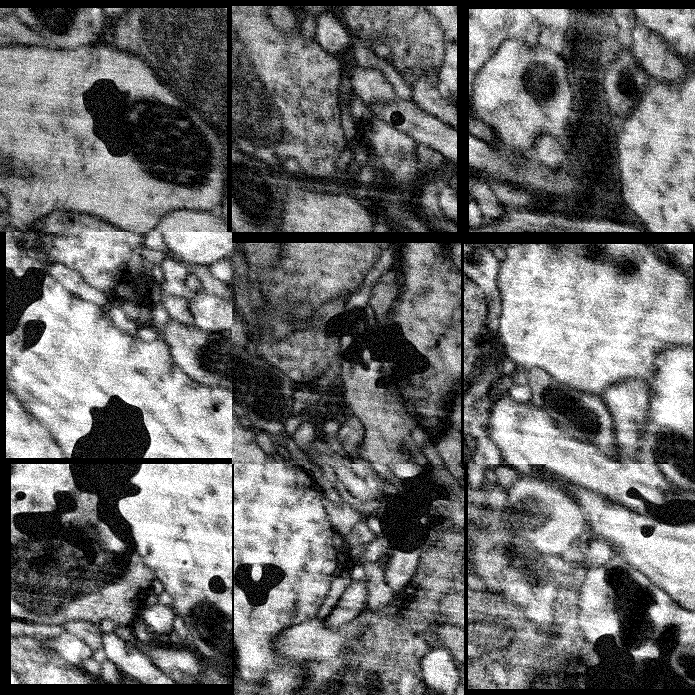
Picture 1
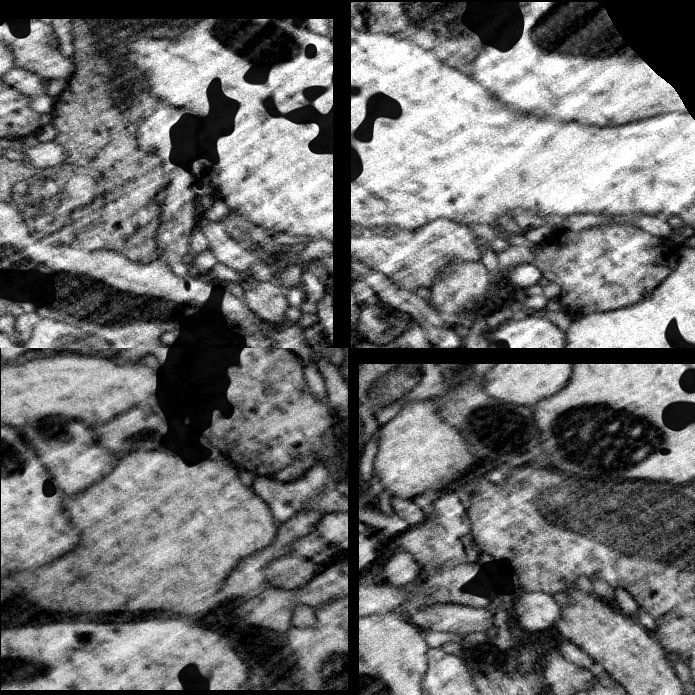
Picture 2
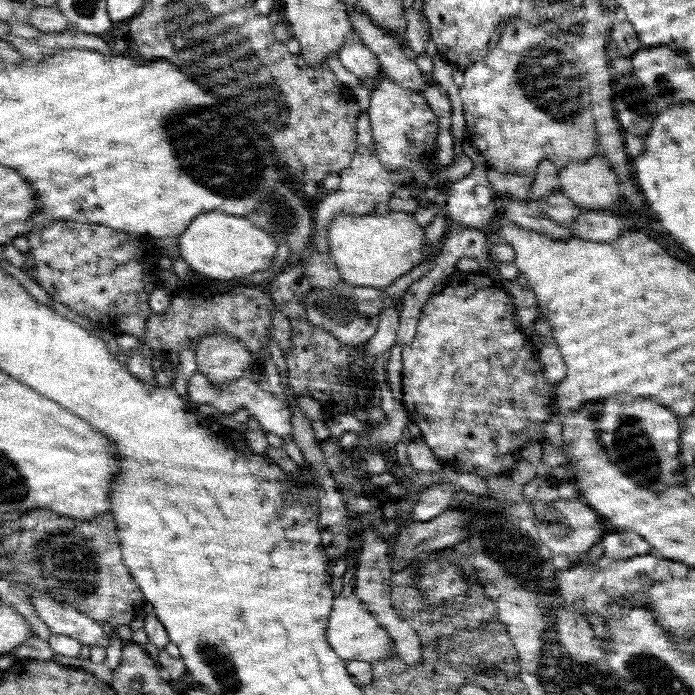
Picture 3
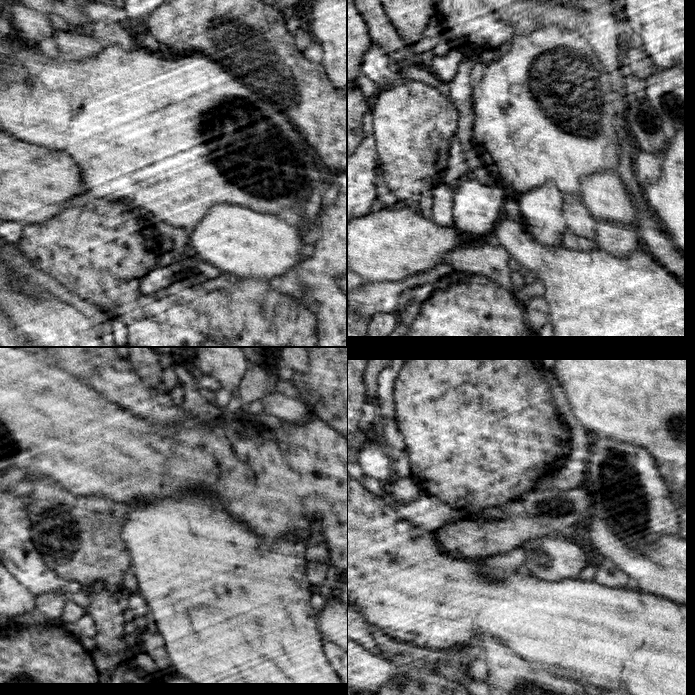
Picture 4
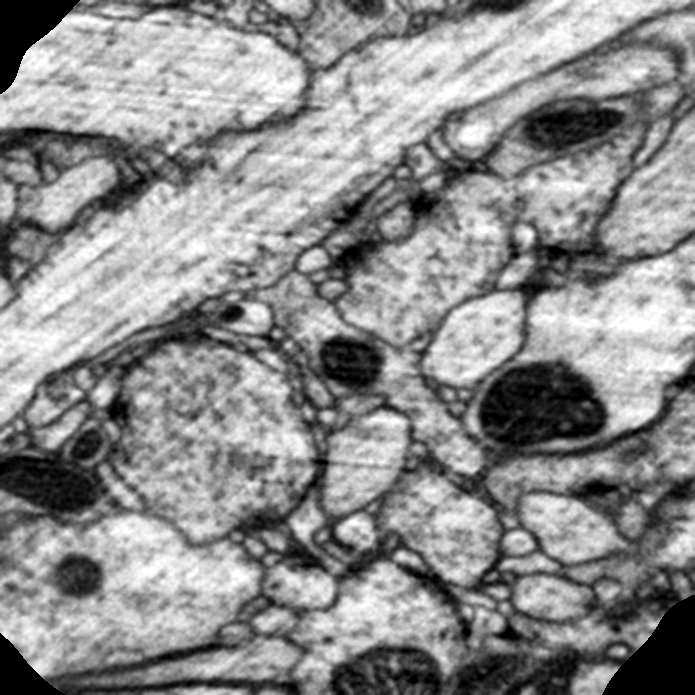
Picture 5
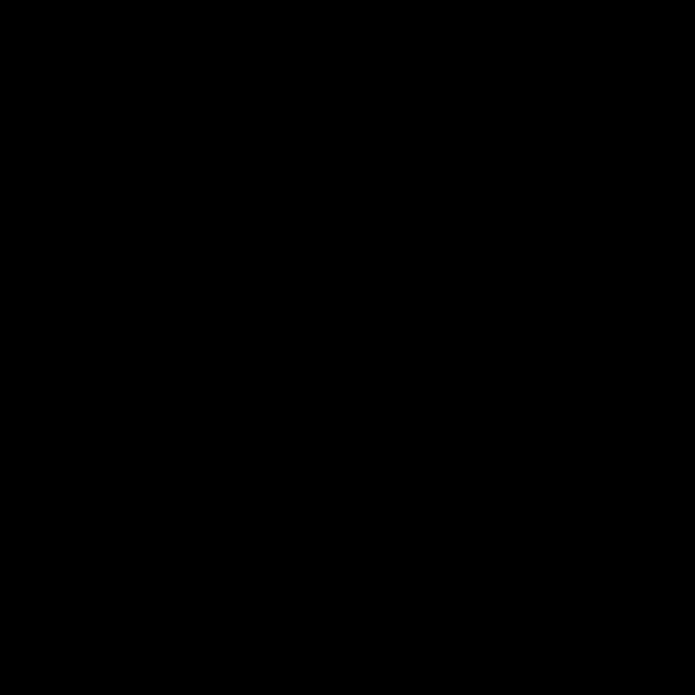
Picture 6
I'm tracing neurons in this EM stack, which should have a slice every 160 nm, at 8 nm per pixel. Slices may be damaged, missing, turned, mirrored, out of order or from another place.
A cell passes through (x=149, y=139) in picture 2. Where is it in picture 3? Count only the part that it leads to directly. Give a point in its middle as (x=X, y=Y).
(x=352, y=631)

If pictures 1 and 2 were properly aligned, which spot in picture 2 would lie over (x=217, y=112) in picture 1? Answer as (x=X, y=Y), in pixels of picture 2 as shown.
(x=604, y=485)

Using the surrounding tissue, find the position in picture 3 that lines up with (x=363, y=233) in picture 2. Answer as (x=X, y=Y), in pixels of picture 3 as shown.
(x=269, y=433)

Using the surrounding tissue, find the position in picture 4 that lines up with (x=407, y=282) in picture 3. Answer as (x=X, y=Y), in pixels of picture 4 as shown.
(x=400, y=274)

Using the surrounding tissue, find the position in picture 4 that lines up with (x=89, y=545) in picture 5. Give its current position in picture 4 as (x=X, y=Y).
(x=653, y=443)

